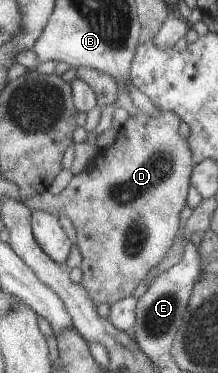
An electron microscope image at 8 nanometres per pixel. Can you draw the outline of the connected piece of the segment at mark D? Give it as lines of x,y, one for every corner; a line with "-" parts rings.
157,109
157,113
153,115
138,111
135,117
130,117
121,127
115,142
106,150
99,150
98,154
90,161
85,170
75,175
58,195
52,195
50,191
44,191
44,193
25,201
26,206
33,213
38,210
54,213
58,216
66,215
70,217
78,233
77,247
83,254
83,263
81,265
83,281
81,285
90,293
94,303
97,305
108,303
108,305
112,306
117,302
121,302
121,300
126,297
133,296
134,291
141,286
146,277
165,260
169,251
173,248
174,243
177,241
178,235
181,234
183,222
180,220
180,213
182,213
182,209
184,209
186,205
188,206
189,203
190,187
193,187
191,178
195,164
193,161
193,152
192,149
190,149
187,139
180,135
180,125
182,125
182,119
172,111
161,111

